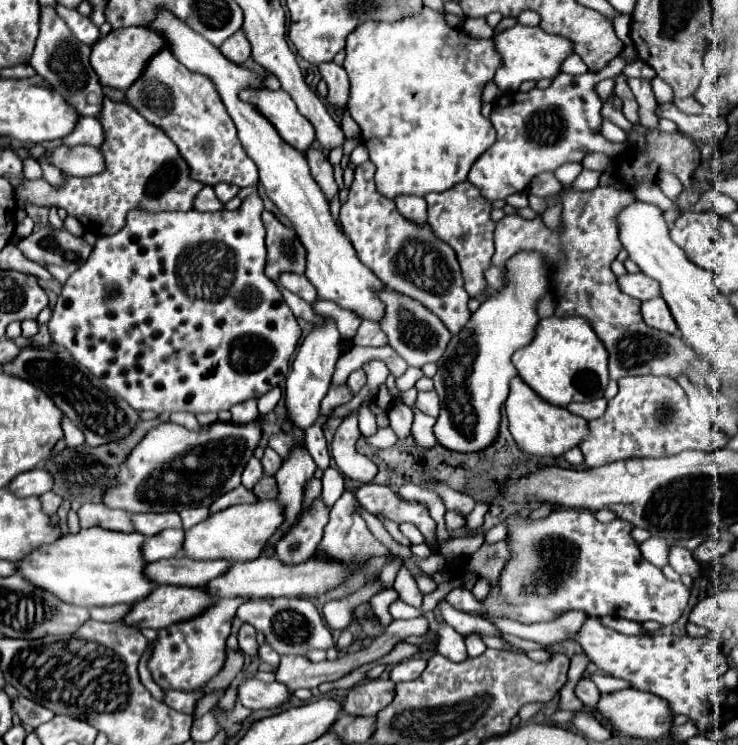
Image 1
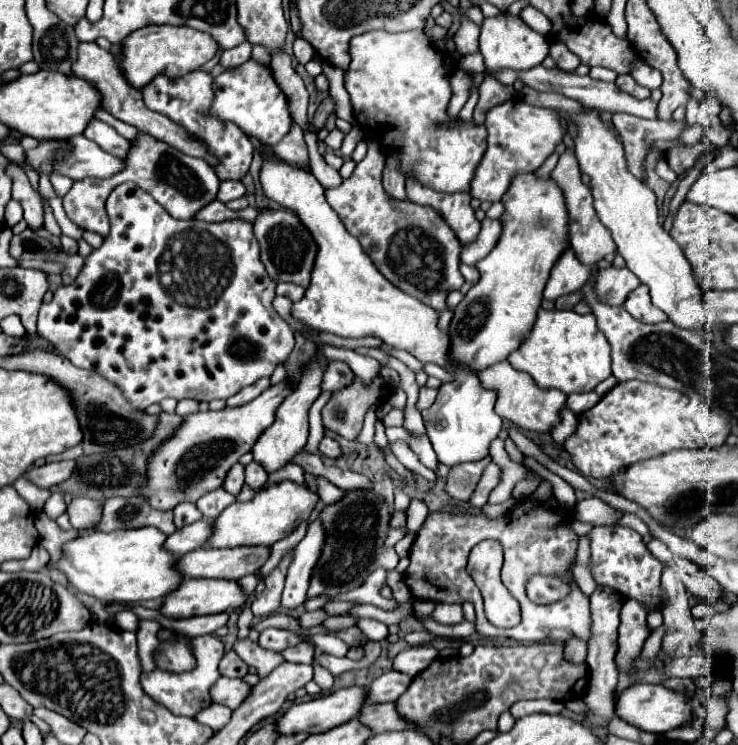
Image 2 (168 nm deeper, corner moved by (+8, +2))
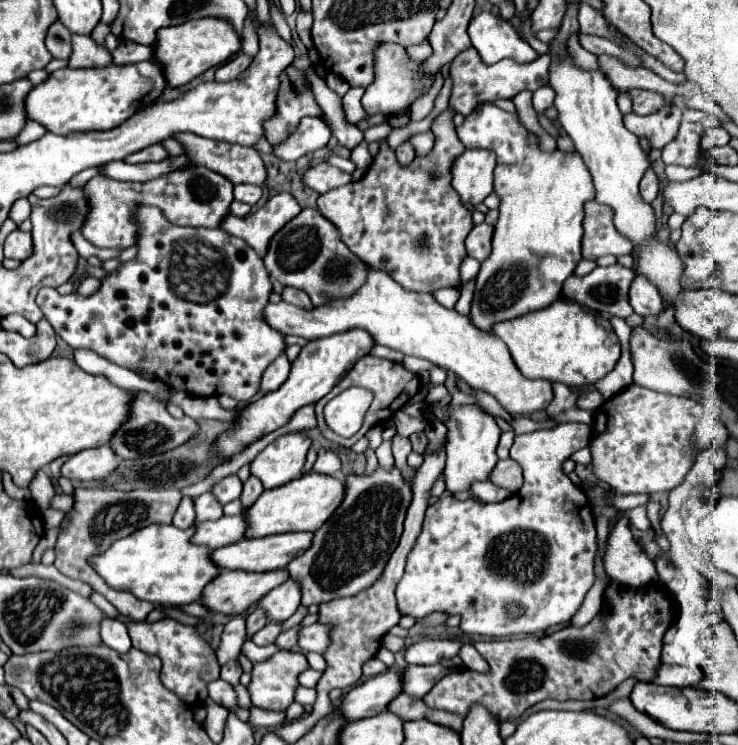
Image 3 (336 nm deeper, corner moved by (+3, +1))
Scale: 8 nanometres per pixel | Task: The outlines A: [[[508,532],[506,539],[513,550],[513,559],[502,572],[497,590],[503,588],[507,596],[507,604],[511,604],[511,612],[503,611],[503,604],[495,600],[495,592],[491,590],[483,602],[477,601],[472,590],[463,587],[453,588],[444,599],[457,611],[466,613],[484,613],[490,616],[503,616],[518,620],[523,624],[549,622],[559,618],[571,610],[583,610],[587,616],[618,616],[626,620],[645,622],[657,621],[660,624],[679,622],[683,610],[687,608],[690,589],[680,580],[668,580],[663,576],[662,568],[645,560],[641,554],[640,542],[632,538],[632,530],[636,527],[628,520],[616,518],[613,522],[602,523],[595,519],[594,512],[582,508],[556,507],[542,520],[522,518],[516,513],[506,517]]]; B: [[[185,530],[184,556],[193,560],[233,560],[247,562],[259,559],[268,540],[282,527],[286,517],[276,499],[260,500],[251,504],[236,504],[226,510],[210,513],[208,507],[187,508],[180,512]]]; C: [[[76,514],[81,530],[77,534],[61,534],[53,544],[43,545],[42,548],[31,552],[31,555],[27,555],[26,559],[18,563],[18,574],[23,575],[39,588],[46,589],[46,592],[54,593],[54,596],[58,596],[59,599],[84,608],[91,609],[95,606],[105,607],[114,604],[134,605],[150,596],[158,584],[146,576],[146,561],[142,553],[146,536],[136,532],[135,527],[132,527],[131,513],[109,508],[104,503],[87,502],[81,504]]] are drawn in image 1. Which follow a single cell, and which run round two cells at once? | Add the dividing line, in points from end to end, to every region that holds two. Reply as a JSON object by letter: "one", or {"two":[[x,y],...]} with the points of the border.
{"A":"one","B":{"two":[[210,513],[206,519],[203,519],[186,531]]},"C":{"two":[[81,529],[99,526],[117,531],[135,532]]}}

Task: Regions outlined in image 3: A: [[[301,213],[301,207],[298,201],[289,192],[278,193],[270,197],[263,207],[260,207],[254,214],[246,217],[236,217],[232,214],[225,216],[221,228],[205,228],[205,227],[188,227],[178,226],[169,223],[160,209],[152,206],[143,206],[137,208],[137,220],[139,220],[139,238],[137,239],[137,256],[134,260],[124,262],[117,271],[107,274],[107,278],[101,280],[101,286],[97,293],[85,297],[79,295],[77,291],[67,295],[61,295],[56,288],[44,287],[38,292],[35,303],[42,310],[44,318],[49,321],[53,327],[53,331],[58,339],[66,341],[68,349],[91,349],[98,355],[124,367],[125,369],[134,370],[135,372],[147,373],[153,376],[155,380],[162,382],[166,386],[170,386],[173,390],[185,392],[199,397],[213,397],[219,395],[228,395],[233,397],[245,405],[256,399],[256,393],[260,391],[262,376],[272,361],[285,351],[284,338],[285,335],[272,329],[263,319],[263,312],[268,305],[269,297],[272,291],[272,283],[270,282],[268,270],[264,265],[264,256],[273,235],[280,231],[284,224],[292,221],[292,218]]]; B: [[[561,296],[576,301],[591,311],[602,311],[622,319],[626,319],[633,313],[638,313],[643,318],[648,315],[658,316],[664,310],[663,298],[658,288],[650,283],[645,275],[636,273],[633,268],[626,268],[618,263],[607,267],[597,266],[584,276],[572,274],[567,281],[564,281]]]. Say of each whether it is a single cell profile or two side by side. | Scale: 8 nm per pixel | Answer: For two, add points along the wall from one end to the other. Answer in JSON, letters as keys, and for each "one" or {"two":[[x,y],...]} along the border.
{"A":{"two":[[220,228],[229,234],[241,238],[262,258]]},"B":{"two":[[636,273],[627,292],[628,301],[633,312]]}}

